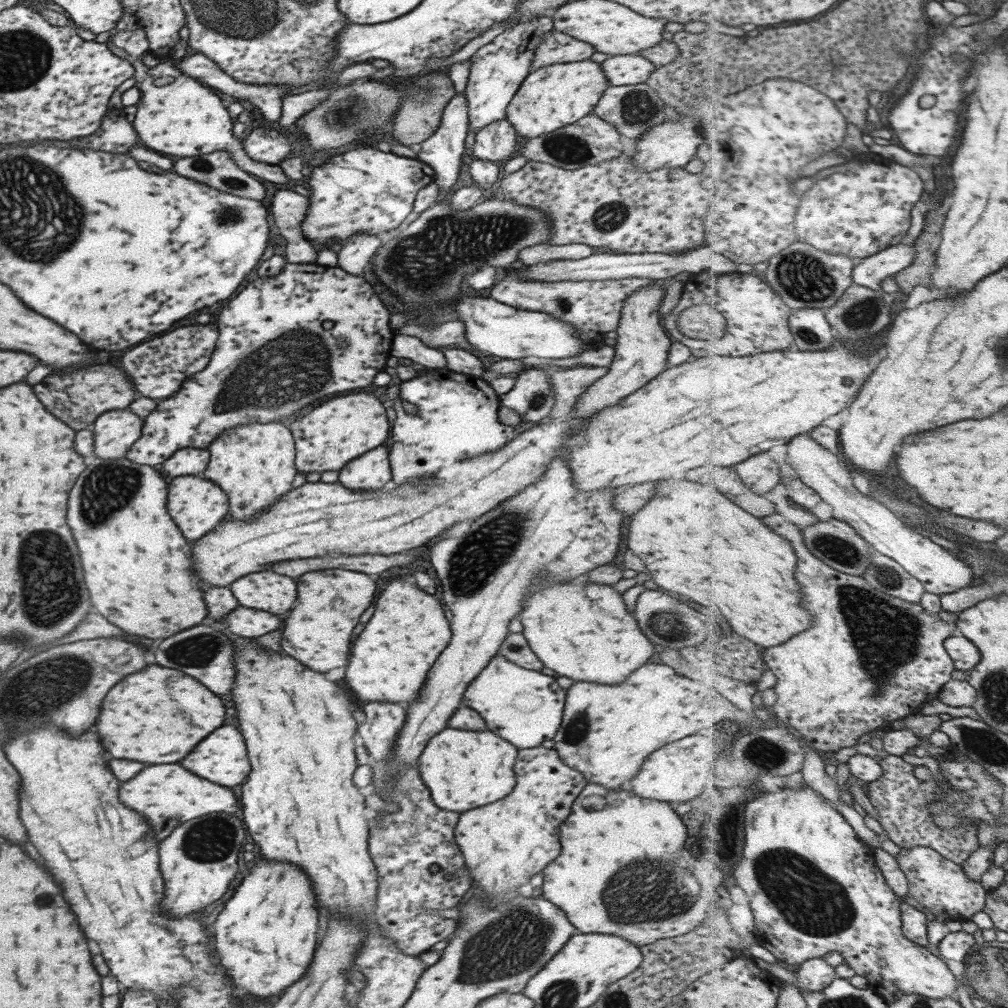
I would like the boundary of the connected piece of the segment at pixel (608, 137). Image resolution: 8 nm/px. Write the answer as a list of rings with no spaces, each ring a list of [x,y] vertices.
[[[592,112],[579,118],[573,124],[567,124],[557,130],[535,136],[519,147],[517,155],[525,156],[529,161],[544,162],[560,169],[575,169],[609,160],[621,155],[620,134],[613,124],[601,120]]]

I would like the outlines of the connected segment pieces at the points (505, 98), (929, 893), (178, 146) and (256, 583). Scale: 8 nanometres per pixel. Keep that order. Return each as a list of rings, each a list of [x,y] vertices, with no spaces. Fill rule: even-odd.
[[[551,14],[519,22],[504,29],[470,56],[471,68],[463,91],[467,99],[469,132],[476,134],[483,126],[506,118],[507,105],[517,92],[519,84],[527,76],[533,53],[543,39],[543,35],[552,29],[552,24]]]
[[[915,846],[913,848],[900,847],[896,858],[901,870],[909,878],[909,892],[913,898],[917,898],[919,904],[923,904],[931,914],[942,916],[948,920],[961,921],[973,918],[977,912],[985,908],[987,890],[980,881],[971,879],[962,864],[949,860],[943,853],[934,848]]]
[[[167,56],[167,61],[160,61],[154,67],[145,67],[141,59],[132,58],[134,77],[137,80],[140,98],[136,104],[133,128],[139,140],[155,150],[169,156],[195,156],[195,154],[209,154],[215,150],[225,150],[227,154],[239,158],[247,173],[260,180],[267,180],[275,184],[287,183],[287,176],[278,165],[260,164],[244,157],[241,140],[231,133],[232,117],[228,110],[221,105],[221,99],[207,86],[195,81],[174,68],[173,60]]]
[[[267,570],[241,576],[229,588],[241,606],[259,608],[271,614],[287,612],[295,600],[295,582]]]

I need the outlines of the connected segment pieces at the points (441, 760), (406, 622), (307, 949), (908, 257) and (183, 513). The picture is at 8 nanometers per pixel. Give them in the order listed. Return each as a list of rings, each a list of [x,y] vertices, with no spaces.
[[[446,727],[427,741],[417,758],[419,762],[417,769],[419,769],[419,777],[429,791],[433,805],[441,810],[459,814],[471,810],[471,808],[479,808],[479,806],[486,806],[506,798],[505,796],[515,786],[513,764],[515,764],[515,758],[517,758],[516,752],[517,749],[512,744],[498,738],[488,730],[478,732]]]
[[[393,580],[375,600],[375,612],[355,638],[342,682],[364,703],[406,707],[418,700],[427,672],[451,638],[450,626],[439,602],[411,584]]]
[[[265,860],[250,866],[255,866],[249,870],[251,876],[243,878],[212,924],[213,946],[223,972],[235,988],[267,998],[281,994],[307,972],[315,952],[317,908],[313,908],[313,892],[299,868],[267,864]]]
[[[903,242],[860,260],[852,272],[854,282],[879,291],[883,280],[911,266],[918,256],[916,249]]]
[[[179,476],[173,478],[167,486],[167,512],[175,520],[179,532],[185,536],[185,540],[199,540],[207,532],[211,532],[227,514],[228,498],[211,481],[201,480],[195,476]]]

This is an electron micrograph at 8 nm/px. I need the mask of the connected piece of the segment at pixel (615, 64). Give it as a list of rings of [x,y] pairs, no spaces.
[[[640,54],[610,56],[600,62],[601,70],[611,86],[629,86],[645,82],[654,66]]]

